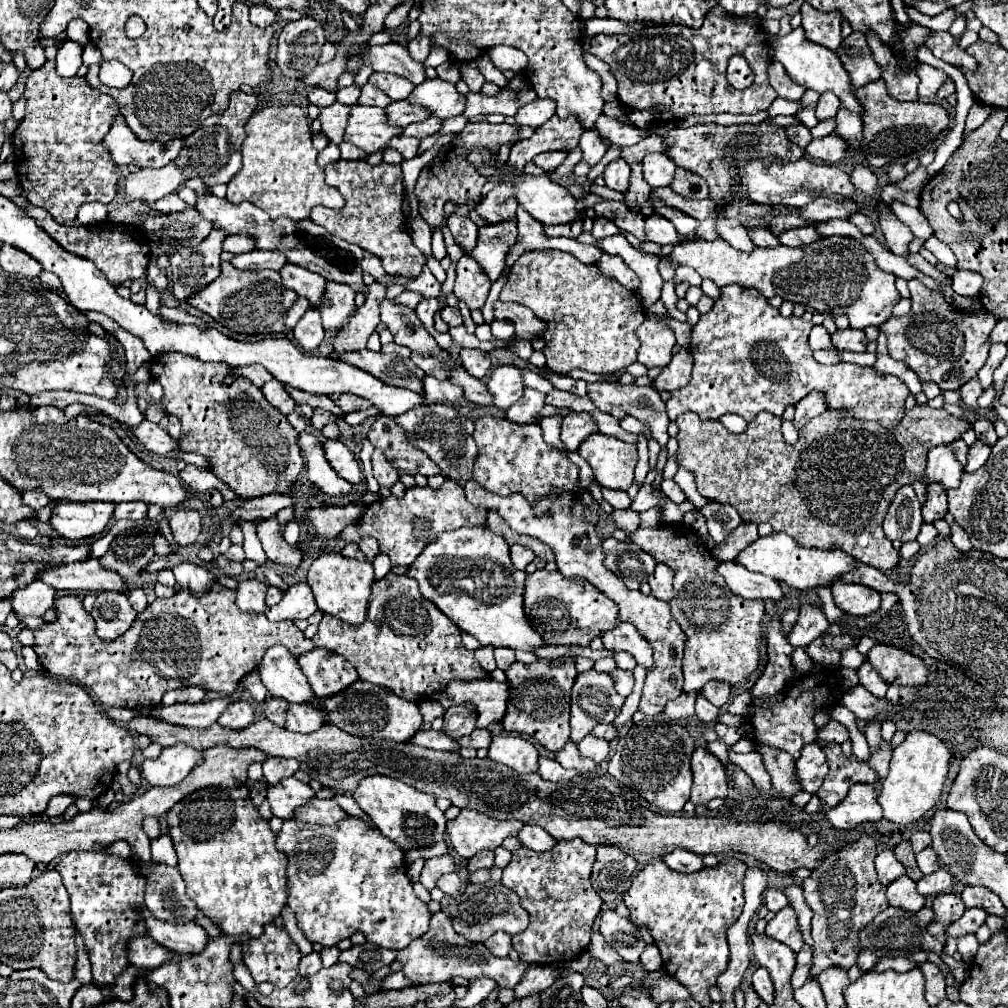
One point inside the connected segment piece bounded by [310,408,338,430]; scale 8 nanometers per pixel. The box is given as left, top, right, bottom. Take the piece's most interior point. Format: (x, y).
(320, 418)

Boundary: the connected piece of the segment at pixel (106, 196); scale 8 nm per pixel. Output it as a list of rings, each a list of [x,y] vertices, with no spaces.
[[[46,62],[42,68],[34,70],[26,80],[26,116],[18,124],[18,128],[12,134],[14,142],[14,156],[16,156],[16,174],[18,180],[26,192],[26,198],[46,208],[52,218],[60,224],[74,222],[78,208],[84,202],[102,202],[108,204],[116,198],[116,186],[118,186],[118,166],[108,156],[108,150],[102,146],[102,138],[106,136],[112,116],[120,110],[118,104],[106,96],[100,94],[94,86],[86,82],[86,78],[62,78],[56,74],[54,62]]]

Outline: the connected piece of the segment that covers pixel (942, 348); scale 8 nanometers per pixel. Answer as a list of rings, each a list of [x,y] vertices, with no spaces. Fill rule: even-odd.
[[[918,278],[908,280],[912,308],[900,318],[886,320],[880,330],[888,338],[888,354],[912,368],[922,382],[936,382],[940,390],[960,390],[972,380],[988,358],[988,336],[996,326],[996,318],[984,310],[954,310],[940,292],[928,290]]]

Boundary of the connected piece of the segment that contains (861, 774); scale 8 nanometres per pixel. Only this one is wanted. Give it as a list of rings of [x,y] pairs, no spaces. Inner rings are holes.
[[[824,744],[824,754],[830,764],[830,774],[826,776],[824,784],[816,792],[824,802],[822,812],[836,806],[846,796],[846,792],[852,784],[876,782],[876,772],[868,764],[856,760],[854,756],[846,758],[840,750],[840,744]]]

